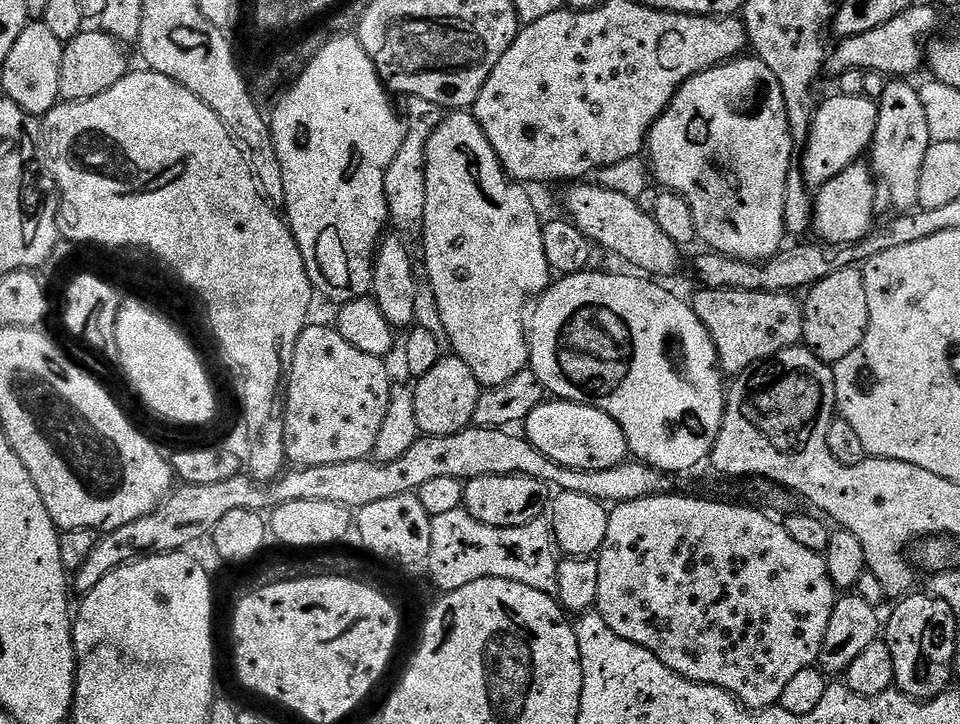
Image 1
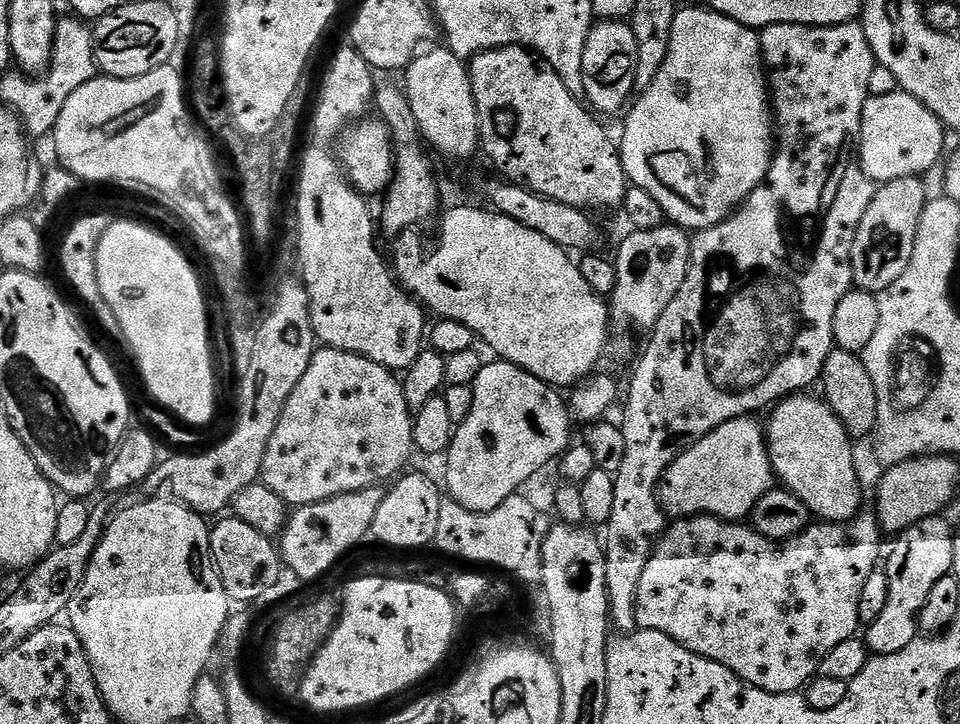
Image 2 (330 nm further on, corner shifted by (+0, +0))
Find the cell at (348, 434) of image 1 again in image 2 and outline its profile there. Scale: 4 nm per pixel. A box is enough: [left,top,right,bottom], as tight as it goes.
[260,347,414,506]

